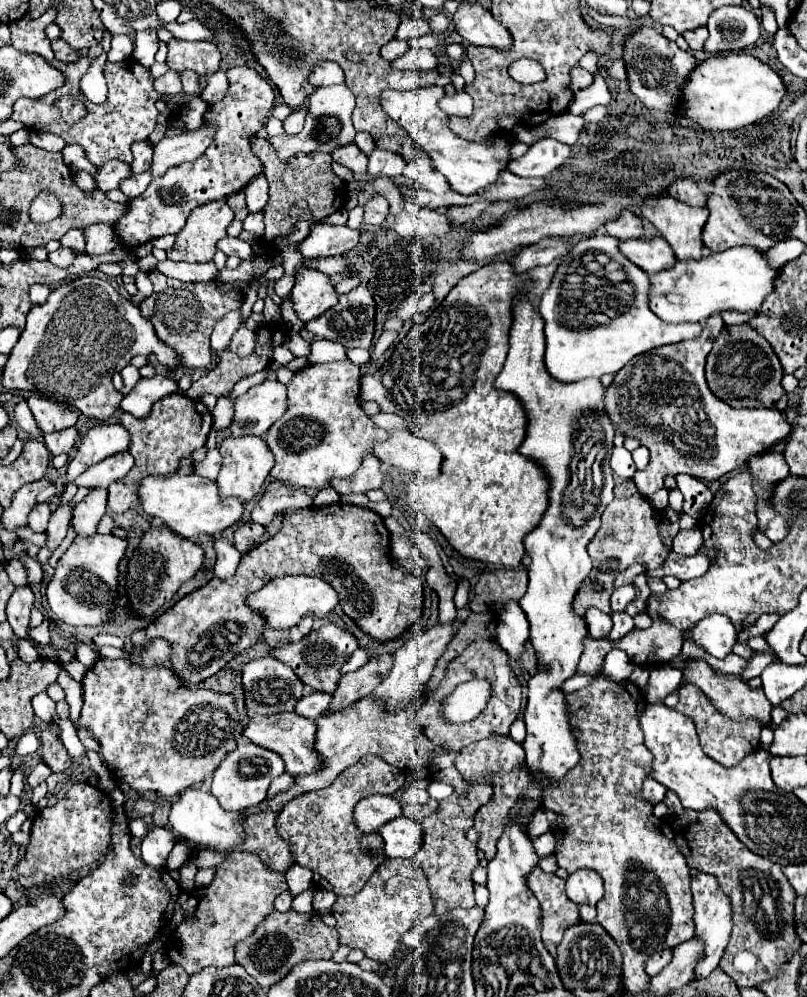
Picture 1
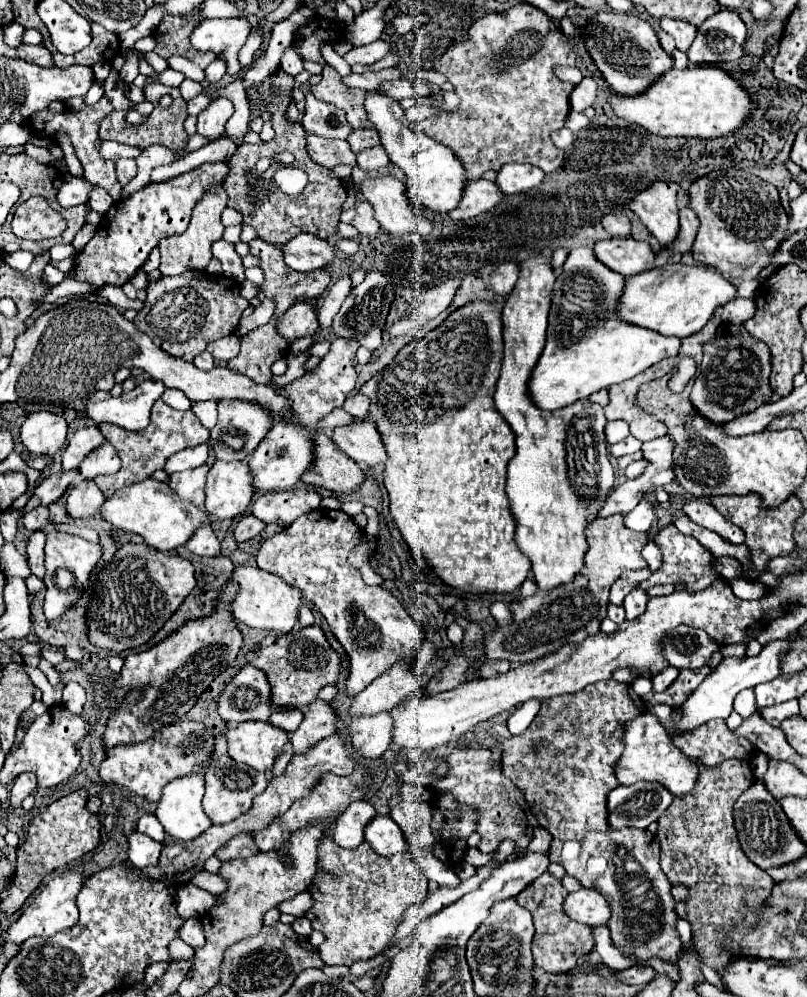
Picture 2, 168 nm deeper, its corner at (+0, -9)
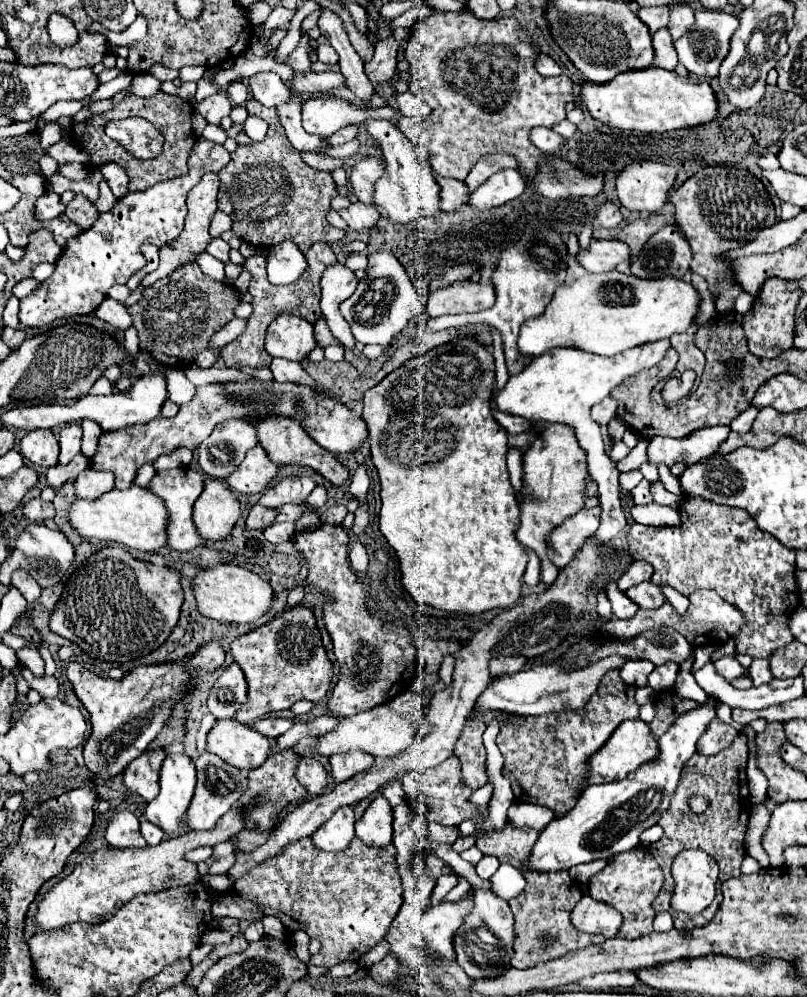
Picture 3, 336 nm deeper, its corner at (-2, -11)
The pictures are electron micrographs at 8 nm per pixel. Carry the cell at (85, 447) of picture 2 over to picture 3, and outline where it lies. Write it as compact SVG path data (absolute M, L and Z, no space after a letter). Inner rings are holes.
M70 423L60 429L58 443L60 443L60 463L70 463L76 453L80 453L80 439L82 431L78 423Z

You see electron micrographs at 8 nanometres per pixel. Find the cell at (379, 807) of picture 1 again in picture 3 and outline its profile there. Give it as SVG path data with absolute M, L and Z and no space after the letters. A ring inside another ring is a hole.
M350 805L340 807L322 827L312 833L312 843L320 851L342 851L354 837L354 811Z

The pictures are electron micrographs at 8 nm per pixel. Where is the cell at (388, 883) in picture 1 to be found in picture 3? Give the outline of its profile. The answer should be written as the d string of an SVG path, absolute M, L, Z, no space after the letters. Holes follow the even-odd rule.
M304 837L290 843L282 853L264 859L244 877L234 881L234 893L264 909L264 915L278 917L288 929L288 921L320 941L320 951L312 955L312 965L332 967L342 961L358 961L370 947L380 943L402 905L402 883L396 865L396 849L368 847L352 839L344 851L324 853Z

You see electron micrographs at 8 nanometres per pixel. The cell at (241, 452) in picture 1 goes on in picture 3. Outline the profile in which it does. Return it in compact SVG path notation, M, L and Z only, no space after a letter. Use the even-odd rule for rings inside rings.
M208 479L194 503L192 521L202 541L226 541L240 519L240 503L224 481Z

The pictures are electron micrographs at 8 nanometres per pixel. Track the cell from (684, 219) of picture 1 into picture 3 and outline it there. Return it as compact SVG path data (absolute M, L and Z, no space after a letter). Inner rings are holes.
M634 161L616 175L620 203L630 211L656 213L668 201L676 169L656 161Z

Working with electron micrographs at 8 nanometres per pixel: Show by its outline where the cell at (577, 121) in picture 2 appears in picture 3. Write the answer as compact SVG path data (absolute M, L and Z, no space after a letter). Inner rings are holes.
M560 121L560 123L556 123L556 127L552 125L552 131L554 133L558 133L560 137L564 137L564 139L568 139L568 137L572 137L574 135L574 131L576 131L576 125L572 125L570 121Z

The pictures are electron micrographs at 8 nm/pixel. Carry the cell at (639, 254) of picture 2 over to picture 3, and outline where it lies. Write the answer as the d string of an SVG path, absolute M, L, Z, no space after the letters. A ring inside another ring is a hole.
M592 239L586 249L580 249L576 253L576 261L590 273L614 271L618 263L628 259L630 259L630 249L616 239L610 241Z

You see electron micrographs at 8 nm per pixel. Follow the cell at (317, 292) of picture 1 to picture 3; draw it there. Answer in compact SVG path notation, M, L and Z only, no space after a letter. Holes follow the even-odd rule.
M278 315L266 331L266 351L270 357L302 361L316 347L314 329L296 315Z

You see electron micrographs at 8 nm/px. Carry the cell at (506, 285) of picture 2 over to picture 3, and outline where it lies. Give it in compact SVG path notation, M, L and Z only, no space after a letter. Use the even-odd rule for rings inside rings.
M454 281L436 291L430 291L426 312L431 318L446 313L476 313L490 309L494 303L494 287L474 281Z

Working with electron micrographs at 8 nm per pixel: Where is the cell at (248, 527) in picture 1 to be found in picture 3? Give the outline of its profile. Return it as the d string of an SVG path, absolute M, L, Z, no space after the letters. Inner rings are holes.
M256 503L246 517L246 527L248 529L266 529L268 523L276 517L276 513L278 513L276 509L268 509L268 507L262 507L260 503Z

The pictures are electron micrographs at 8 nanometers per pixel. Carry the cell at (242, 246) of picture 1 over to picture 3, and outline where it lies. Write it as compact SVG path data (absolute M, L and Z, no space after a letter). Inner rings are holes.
M218 237L218 239L212 239L212 241L208 243L208 247L206 247L206 253L210 253L212 257L216 257L216 259L222 261L222 263L228 261L228 251L230 251L228 243L222 241L220 237Z

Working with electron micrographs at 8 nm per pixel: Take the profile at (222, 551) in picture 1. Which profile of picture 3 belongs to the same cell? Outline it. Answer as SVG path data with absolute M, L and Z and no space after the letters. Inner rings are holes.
M190 467L182 469L166 469L166 471L156 471L152 481L146 487L154 495L158 495L168 511L168 523L166 523L166 543L170 549L176 551L190 551L200 545L200 537L196 535L192 527L192 505L200 497L204 489L204 475L200 471L194 471Z

